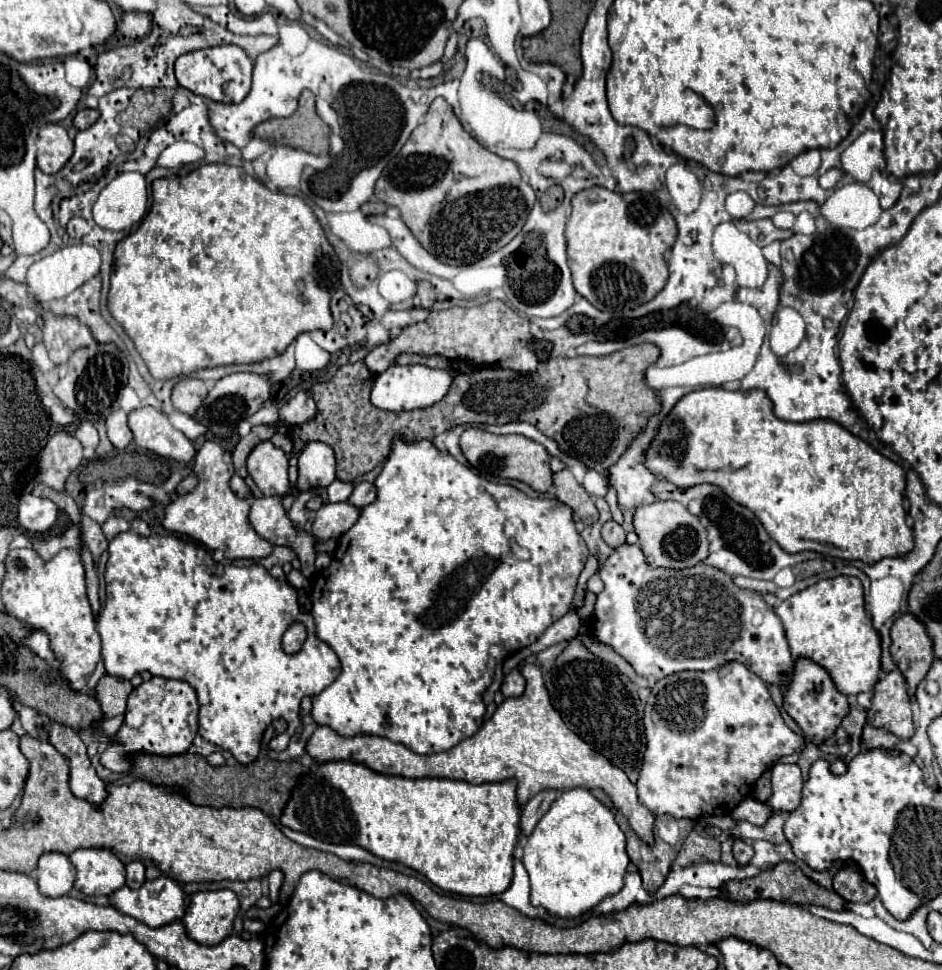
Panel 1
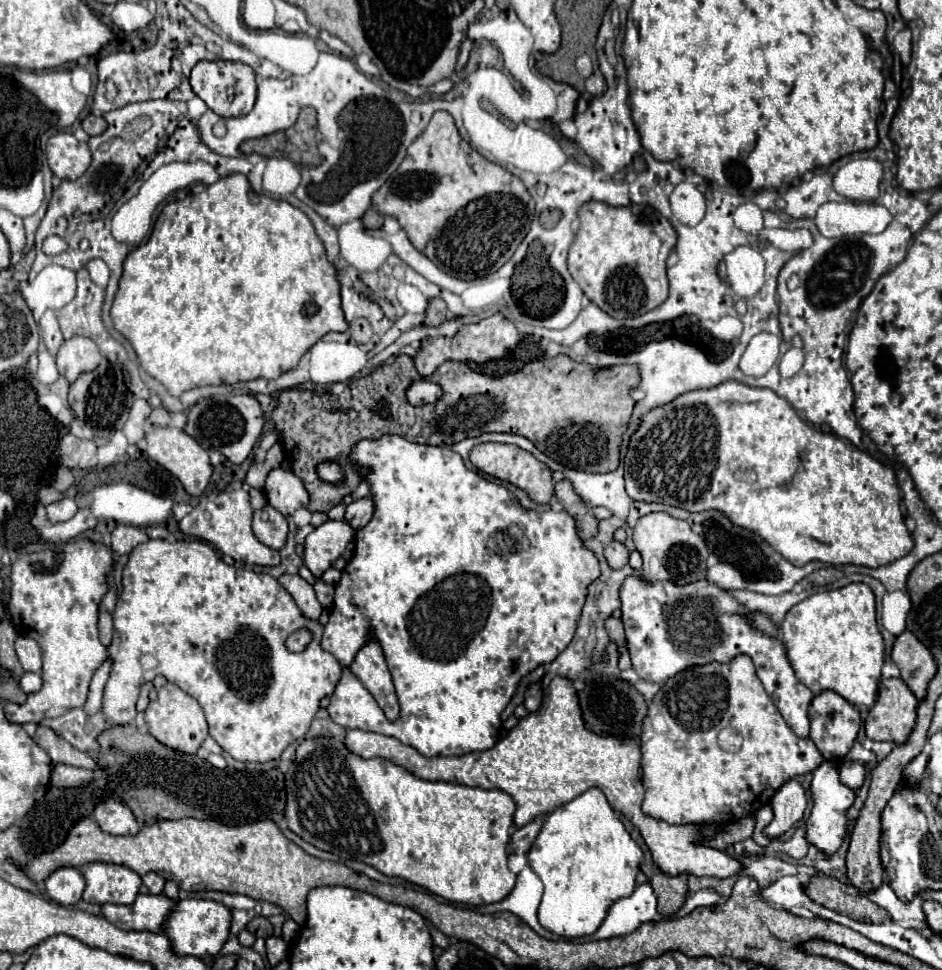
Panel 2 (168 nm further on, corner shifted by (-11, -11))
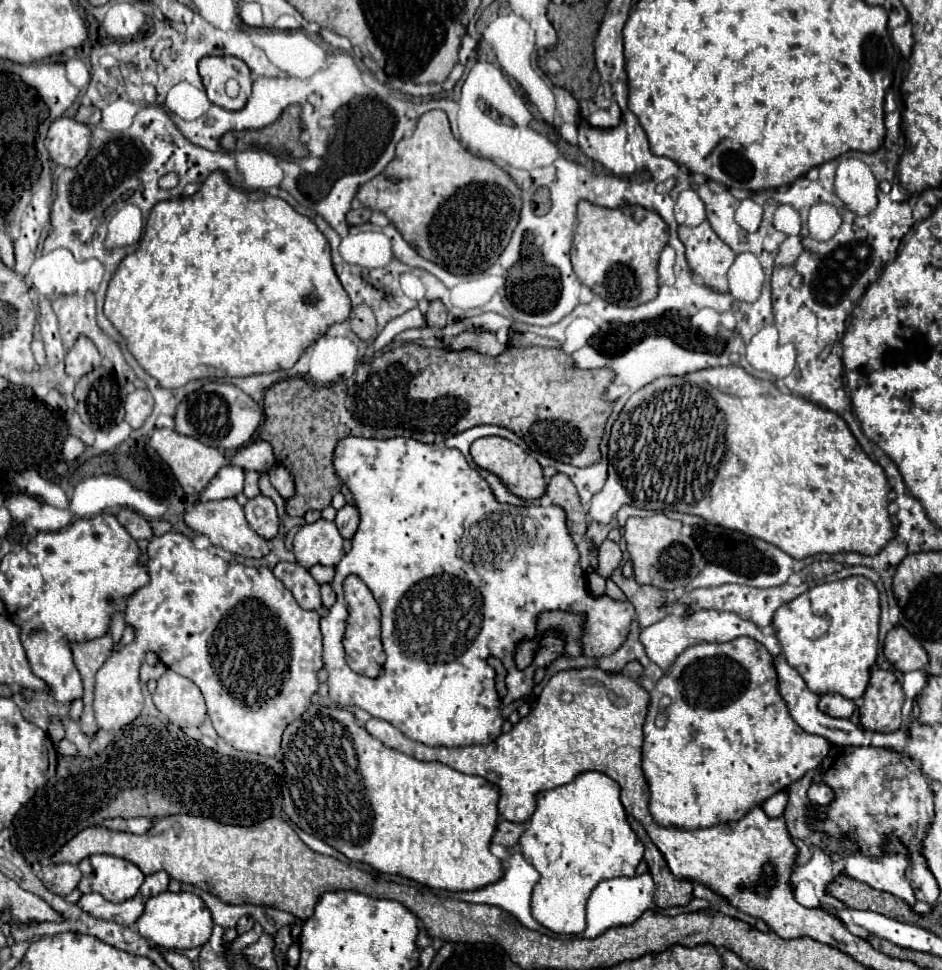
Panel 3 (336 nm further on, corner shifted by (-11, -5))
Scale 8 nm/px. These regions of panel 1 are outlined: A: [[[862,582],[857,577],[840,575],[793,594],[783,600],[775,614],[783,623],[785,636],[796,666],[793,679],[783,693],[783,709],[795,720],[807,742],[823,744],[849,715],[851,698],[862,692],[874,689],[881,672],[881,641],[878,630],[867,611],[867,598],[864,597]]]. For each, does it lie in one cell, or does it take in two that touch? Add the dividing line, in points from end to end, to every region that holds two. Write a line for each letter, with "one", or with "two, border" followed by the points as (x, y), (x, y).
A: two, border (794, 661), (799, 657), (805, 657), (818, 663), (828, 673), (834, 685), (849, 699)

